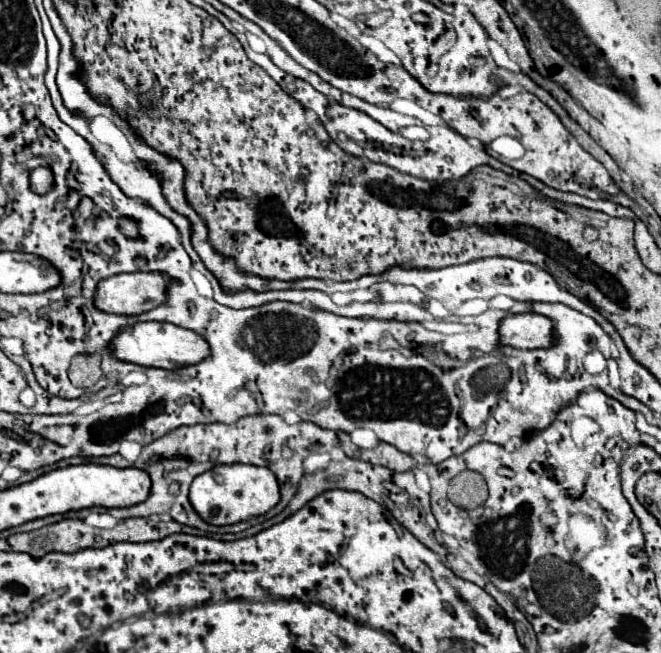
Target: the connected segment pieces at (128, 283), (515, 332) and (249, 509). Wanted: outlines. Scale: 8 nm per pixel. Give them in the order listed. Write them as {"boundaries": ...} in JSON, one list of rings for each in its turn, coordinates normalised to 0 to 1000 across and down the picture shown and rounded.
{"boundaries":[[[[180,418],[147,433],[144,470],[159,479],[213,482],[247,464],[253,427],[234,418]]],[[[812,479],[767,482],[755,498],[755,525],[782,534],[812,534],[831,531],[837,495]]],[[[328,712],[298,727],[286,749],[286,770],[298,789],[319,804],[352,804],[380,789],[398,789],[422,770],[422,740],[404,715],[389,712]]]]}

